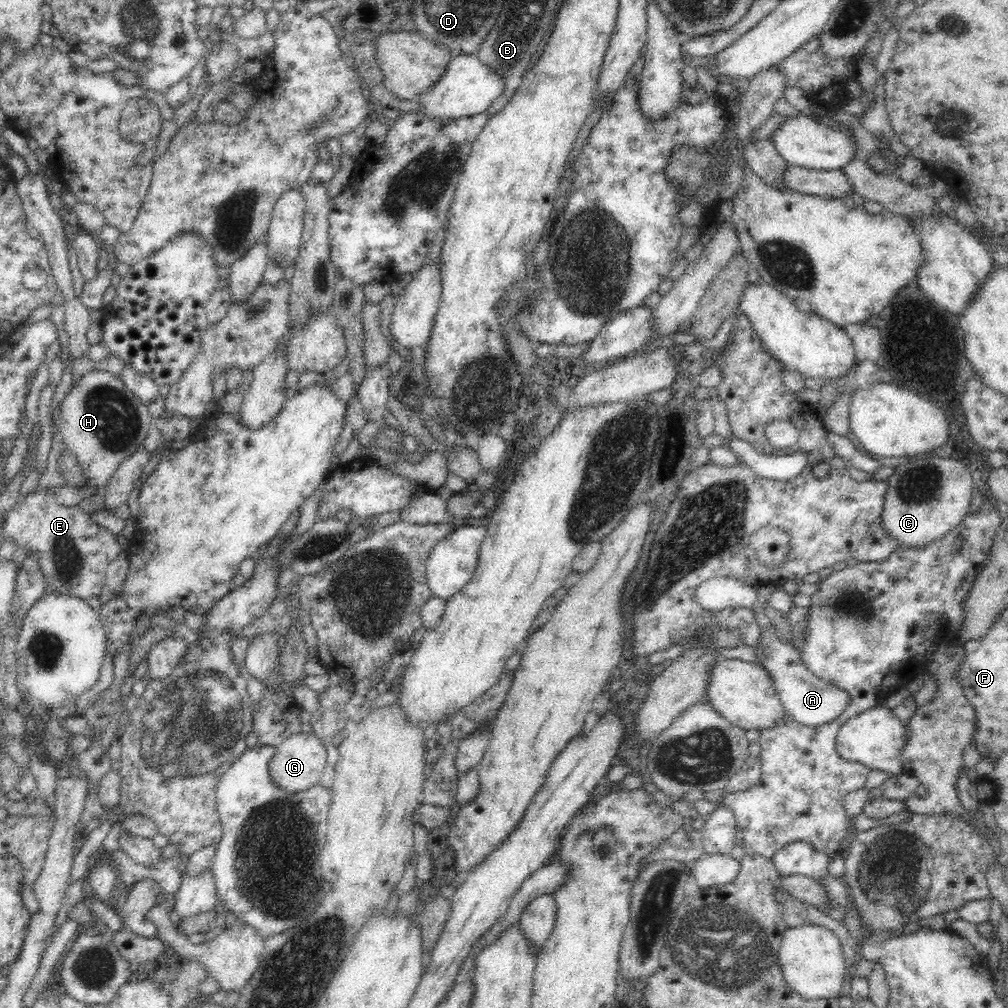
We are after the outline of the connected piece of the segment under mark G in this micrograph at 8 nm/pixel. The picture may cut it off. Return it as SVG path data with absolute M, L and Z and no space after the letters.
M298 731L287 736L277 747L276 752L270 761L269 770L271 780L290 792L300 792L318 785L327 765L327 750L318 735L311 732Z

